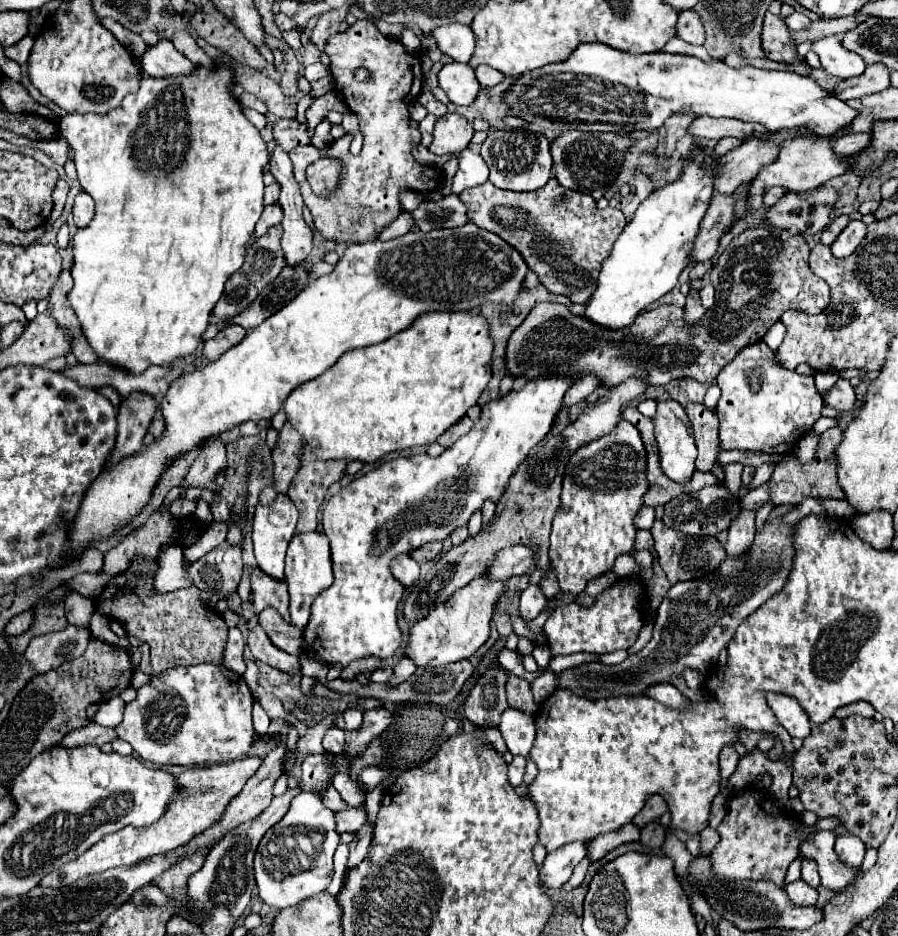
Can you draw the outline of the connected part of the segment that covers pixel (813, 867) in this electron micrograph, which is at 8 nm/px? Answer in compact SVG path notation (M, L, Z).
M803 858L803 866L801 866L801 878L809 884L809 886L813 886L813 888L817 888L819 886L819 872L817 872L817 864L813 862L813 860L809 860L809 858Z

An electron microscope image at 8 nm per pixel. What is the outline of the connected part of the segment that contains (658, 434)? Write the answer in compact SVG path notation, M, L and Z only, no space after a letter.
M675 400L657 402L657 412L651 420L655 426L655 440L657 440L657 448L659 448L659 466L661 466L663 474L677 484L687 484L691 480L691 474L695 472L697 448L695 448L693 430L689 426L689 418L687 418L683 406Z

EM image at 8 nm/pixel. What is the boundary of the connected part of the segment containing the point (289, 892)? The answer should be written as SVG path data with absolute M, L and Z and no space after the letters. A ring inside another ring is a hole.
M301 792L293 798L283 820L269 828L255 854L255 880L259 896L271 908L283 910L301 900L323 892L333 878L333 852L339 844L335 810L327 808L313 792Z

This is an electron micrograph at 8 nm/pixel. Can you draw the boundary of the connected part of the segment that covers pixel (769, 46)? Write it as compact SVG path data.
M771 12L765 14L763 30L761 30L761 48L765 50L765 56L769 60L777 62L797 62L795 44L791 42L789 28L781 20L781 16L775 16Z

